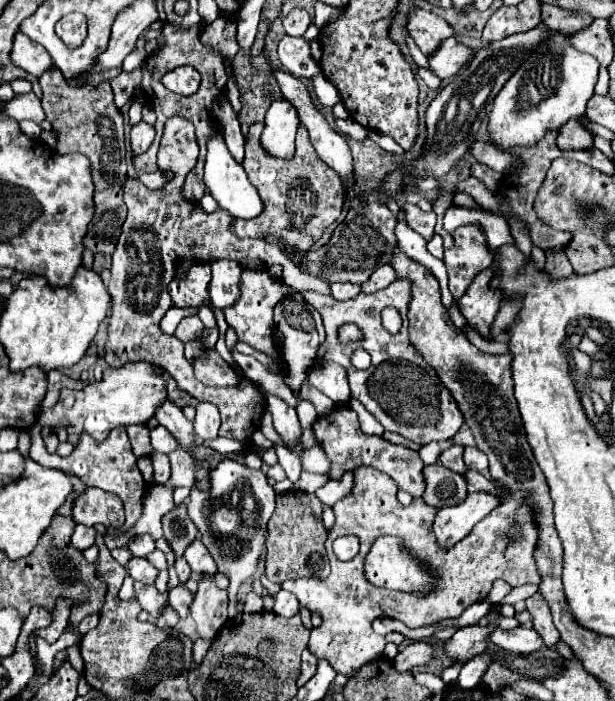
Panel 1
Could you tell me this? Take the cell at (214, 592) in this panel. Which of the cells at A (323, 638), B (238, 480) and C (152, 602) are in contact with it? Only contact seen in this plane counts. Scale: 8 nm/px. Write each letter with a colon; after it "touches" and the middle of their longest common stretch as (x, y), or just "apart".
A: apart
B: touches (228, 604)
C: apart

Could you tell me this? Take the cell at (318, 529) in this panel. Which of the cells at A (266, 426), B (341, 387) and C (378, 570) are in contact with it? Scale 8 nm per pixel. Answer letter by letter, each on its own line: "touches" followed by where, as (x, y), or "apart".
A: apart
B: apart
C: apart

